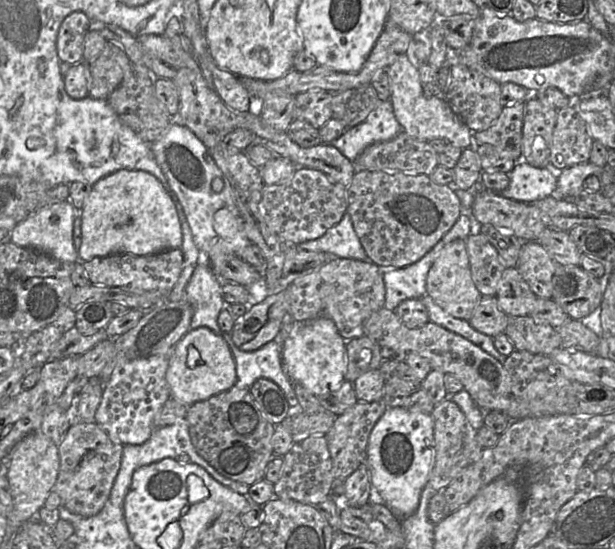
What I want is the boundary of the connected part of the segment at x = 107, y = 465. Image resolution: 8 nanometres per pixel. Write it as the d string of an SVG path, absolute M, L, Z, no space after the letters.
M75 421L68 428L63 441L58 446L58 450L60 466L53 489L60 496L61 504L74 514L84 517L97 515L103 509L110 496L120 468L123 444L113 442L108 433L95 422Z

